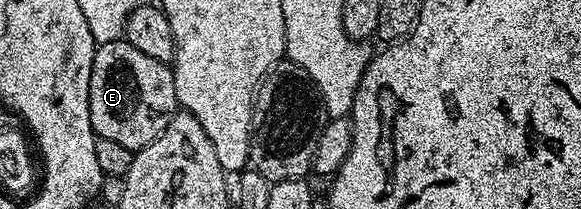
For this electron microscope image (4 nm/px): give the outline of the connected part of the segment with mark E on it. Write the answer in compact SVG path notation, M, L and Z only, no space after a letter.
M123 38L99 45L92 59L88 87L90 122L97 137L118 142L134 154L150 146L178 111L172 73L169 65L142 54Z

